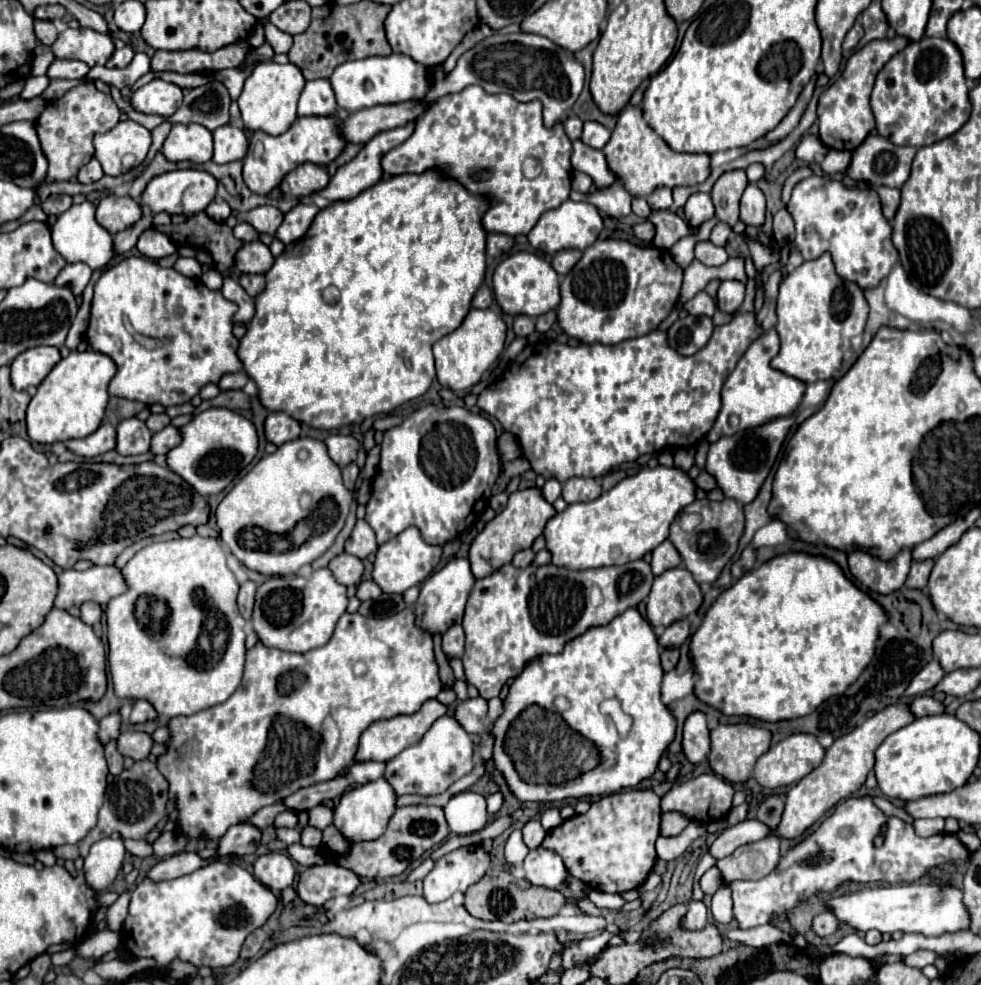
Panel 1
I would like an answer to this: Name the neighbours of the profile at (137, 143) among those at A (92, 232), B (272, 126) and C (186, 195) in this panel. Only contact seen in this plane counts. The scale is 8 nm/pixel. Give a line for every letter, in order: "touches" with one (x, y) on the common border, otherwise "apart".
A: apart
B: apart
C: apart

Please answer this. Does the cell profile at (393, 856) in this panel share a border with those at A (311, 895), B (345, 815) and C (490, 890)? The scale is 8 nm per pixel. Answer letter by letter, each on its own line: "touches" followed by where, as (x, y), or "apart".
A: touches (346, 868)
B: touches (379, 835)
C: apart

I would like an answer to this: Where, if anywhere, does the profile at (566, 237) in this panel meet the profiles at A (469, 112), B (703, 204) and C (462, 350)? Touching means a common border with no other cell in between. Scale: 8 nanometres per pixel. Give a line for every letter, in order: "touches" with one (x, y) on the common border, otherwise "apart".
A: touches (543, 213)
B: apart
C: apart

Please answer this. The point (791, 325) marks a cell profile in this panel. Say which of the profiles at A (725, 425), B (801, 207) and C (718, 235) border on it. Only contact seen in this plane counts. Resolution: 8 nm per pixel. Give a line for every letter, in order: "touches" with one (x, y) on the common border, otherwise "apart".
A: touches (776, 354)
B: touches (835, 270)
C: apart

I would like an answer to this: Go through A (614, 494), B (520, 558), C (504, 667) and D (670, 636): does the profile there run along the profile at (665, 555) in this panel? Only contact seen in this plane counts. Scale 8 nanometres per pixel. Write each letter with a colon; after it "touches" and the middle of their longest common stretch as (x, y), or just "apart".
A: touches (658, 544)
B: apart
C: touches (651, 570)
D: apart

